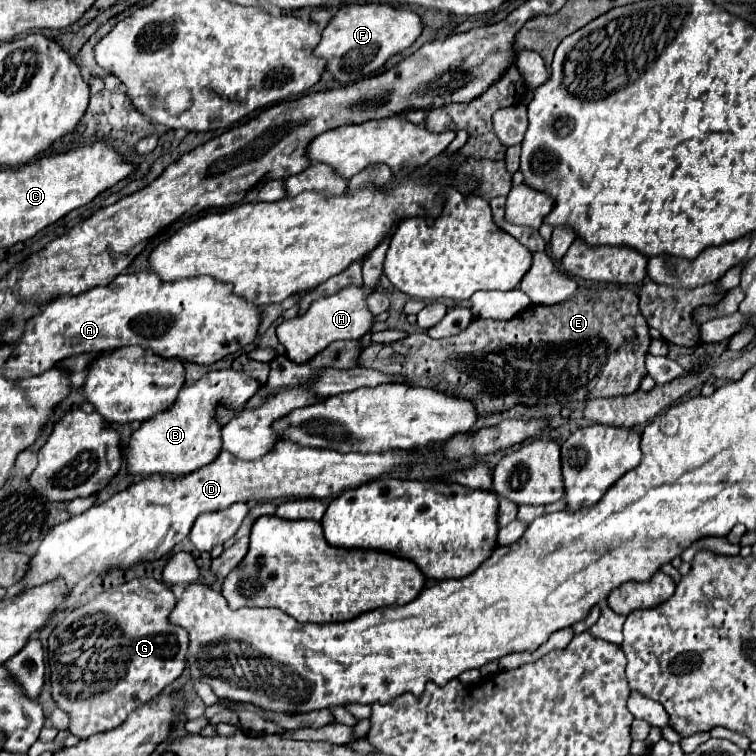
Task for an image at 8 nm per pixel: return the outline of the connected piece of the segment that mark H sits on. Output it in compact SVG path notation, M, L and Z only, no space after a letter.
M346 286L334 296L314 300L302 316L284 320L278 326L276 334L280 344L286 348L286 358L296 364L304 364L336 340L358 340L356 336L364 336L366 332L370 332L372 314L366 304L366 298L370 292L372 290L368 286Z

